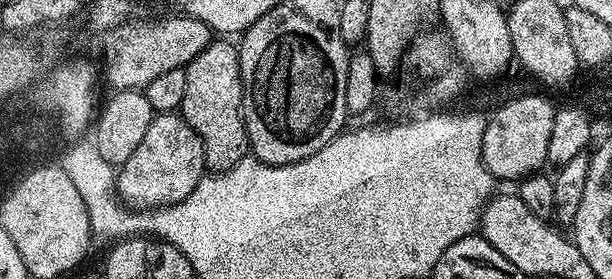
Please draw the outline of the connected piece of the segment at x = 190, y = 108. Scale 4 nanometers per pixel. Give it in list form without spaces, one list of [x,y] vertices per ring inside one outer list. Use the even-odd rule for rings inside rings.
[[[215,38],[212,39],[211,44],[209,46],[205,46],[205,50],[201,50],[201,54],[197,54],[197,58],[193,58],[193,62],[189,62],[187,64],[185,74],[185,98],[181,98],[181,106],[179,107],[179,112],[183,117],[183,121],[195,131],[197,134],[197,138],[201,138],[201,142],[203,143],[203,162],[204,165],[212,173],[216,172],[224,172],[225,170],[229,170],[233,166],[237,166],[237,162],[241,162],[249,152],[249,141],[247,138],[247,127],[245,126],[245,122],[243,121],[243,79],[241,78],[241,62],[239,61],[239,49],[236,47],[234,43],[230,44],[230,39],[227,38]]]

